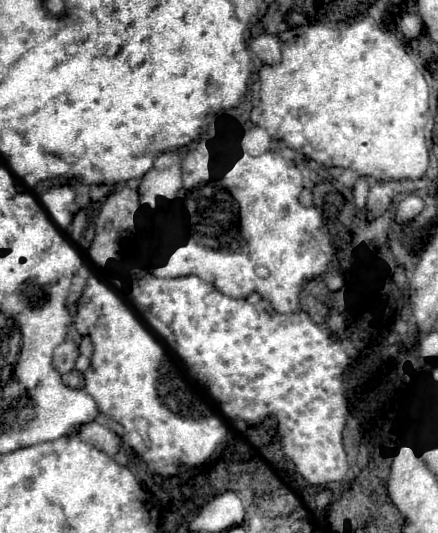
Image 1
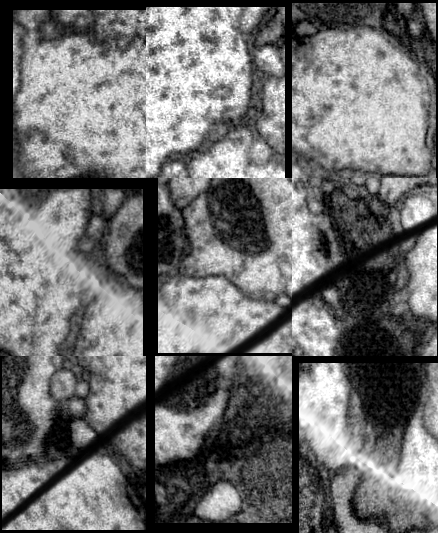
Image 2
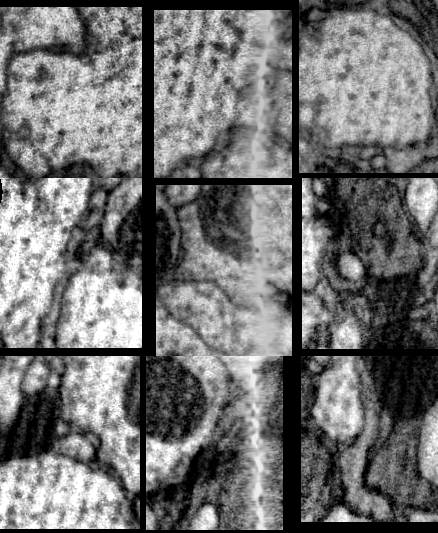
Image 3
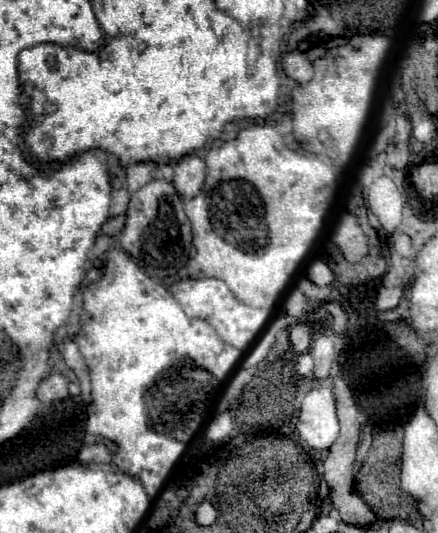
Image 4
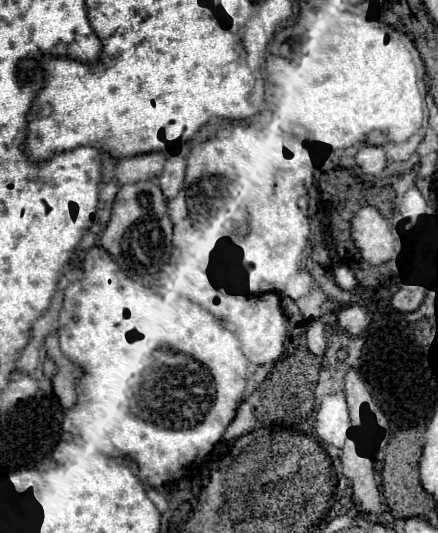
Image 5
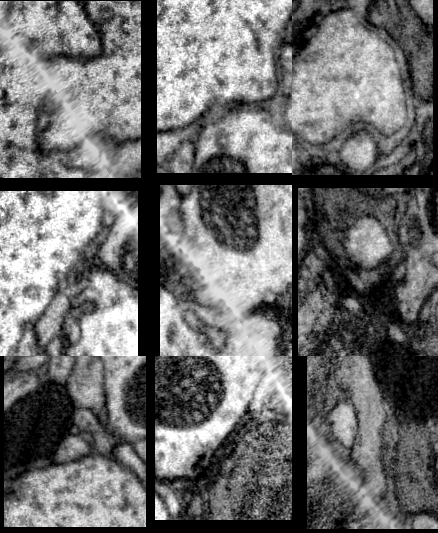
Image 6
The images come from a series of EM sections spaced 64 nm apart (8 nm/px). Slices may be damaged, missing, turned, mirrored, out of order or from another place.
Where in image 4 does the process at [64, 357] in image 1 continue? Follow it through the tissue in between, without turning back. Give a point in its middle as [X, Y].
[56, 387]

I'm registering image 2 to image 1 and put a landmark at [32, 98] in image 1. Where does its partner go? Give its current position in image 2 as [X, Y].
[55, 98]

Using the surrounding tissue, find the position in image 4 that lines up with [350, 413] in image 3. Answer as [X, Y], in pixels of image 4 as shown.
[329, 426]

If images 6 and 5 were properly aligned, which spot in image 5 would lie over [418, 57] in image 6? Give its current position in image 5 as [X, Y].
[430, 59]

